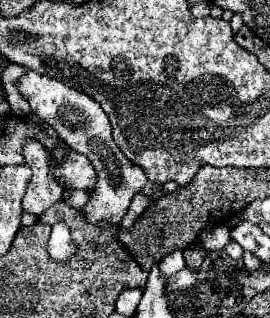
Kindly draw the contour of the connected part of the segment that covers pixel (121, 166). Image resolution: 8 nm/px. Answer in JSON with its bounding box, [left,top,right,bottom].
[17,71,149,223]

